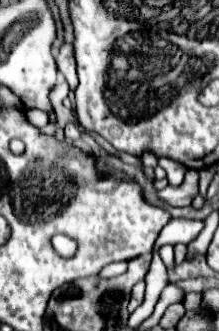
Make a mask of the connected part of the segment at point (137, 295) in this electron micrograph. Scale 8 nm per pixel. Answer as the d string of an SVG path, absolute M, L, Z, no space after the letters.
M139 282L133 286L133 292L131 292L131 302L129 302L129 312L133 312L137 306L141 306L145 298L145 282Z

